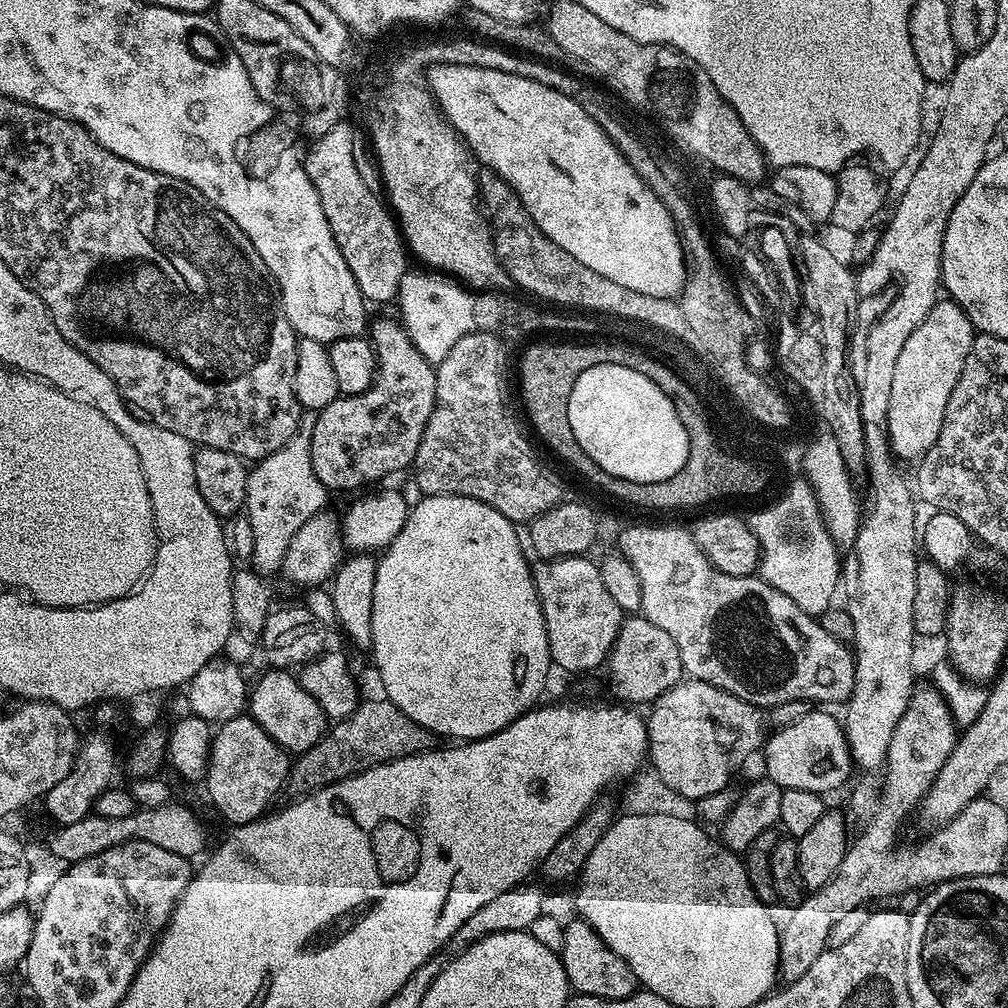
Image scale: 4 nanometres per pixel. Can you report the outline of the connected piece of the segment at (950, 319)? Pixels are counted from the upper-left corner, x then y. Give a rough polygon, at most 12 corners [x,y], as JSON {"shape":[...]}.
{"shape":[[940,298],[890,382],[888,442],[919,461],[977,335]]}

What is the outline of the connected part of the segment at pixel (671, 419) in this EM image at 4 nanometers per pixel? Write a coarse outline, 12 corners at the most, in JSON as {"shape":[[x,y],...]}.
{"shape":[[591,366],[570,393],[582,450],[611,476],[670,479],[690,443],[646,374]]}

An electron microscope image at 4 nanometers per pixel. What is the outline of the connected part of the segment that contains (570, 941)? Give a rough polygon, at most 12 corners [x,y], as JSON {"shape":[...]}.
{"shape":[[585,920],[564,924],[558,953],[571,991],[621,1000],[634,970]]}

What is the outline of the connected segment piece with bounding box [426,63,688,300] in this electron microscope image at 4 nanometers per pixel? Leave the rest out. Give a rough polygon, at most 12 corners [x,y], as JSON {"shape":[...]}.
{"shape":[[437,63],[467,151],[546,238],[679,297],[669,210],[579,99]]}

